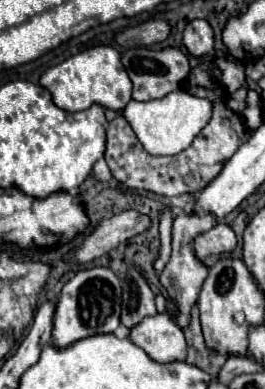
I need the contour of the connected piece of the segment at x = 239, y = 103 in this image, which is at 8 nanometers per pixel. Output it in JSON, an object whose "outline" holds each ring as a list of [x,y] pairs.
{"outline":[[[246,80],[242,87],[236,92],[232,93],[230,95],[229,101],[227,103],[227,106],[229,109],[235,111],[235,112],[242,112],[244,108],[246,107],[246,96],[247,96],[247,88],[249,86],[248,81]]]}

